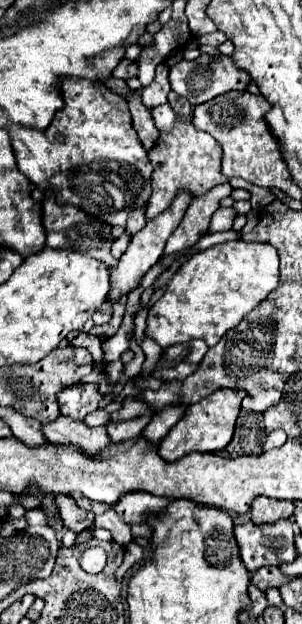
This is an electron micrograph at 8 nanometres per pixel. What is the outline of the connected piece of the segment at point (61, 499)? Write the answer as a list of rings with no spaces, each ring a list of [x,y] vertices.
[[[58,494],[56,496],[56,504],[58,504],[60,518],[62,518],[66,528],[70,528],[74,532],[82,532],[82,530],[86,530],[88,526],[94,524],[94,514],[86,512],[86,510],[80,510],[70,496]]]

